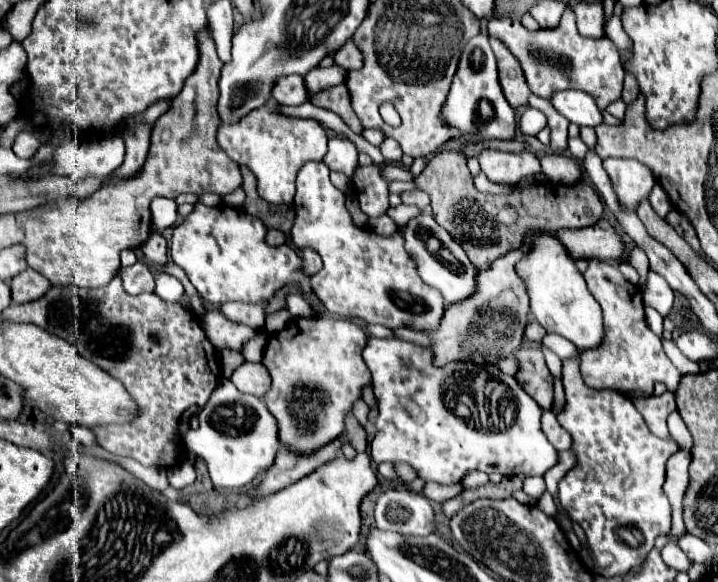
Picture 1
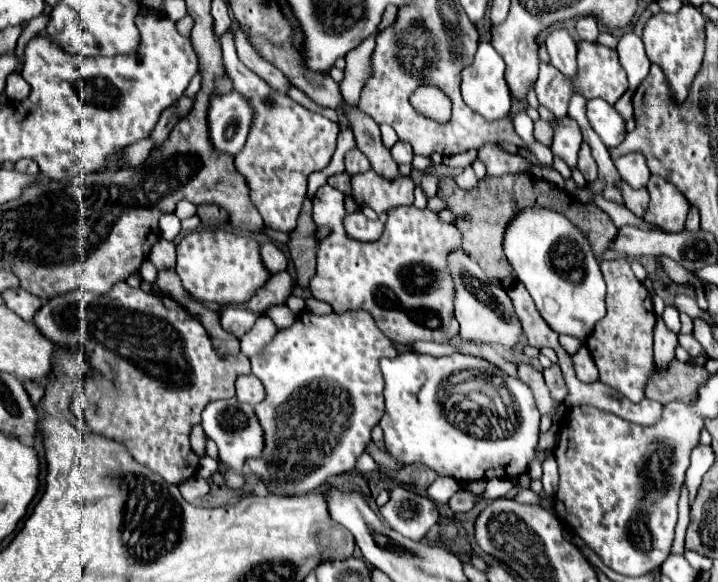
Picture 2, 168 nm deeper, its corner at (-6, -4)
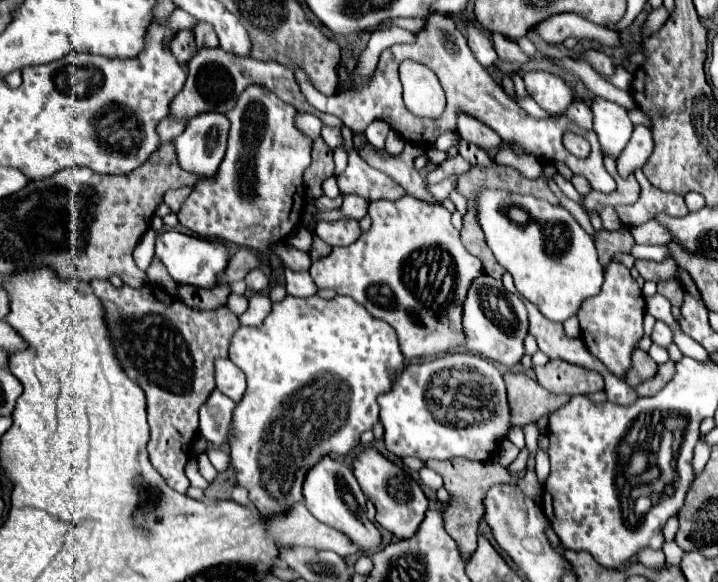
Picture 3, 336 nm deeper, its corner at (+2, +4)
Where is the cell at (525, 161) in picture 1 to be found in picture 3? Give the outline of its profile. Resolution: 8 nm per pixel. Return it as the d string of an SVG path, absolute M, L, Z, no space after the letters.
M468 115L458 117L458 133L460 133L460 139L472 145L478 145L480 149L486 149L486 151L494 151L502 147L502 139L500 135L496 135L496 131L492 131L490 127L486 127L484 123Z

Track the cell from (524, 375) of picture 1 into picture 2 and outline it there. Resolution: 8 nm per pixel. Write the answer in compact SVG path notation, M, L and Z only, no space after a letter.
M552 365L552 367L544 369L542 373L544 373L546 385L548 385L550 393L552 393L552 399L558 401L558 403L562 403L562 401L566 399L566 395L568 395L568 387L566 387L566 383L564 383L564 377L562 377L560 367L558 367L558 365Z

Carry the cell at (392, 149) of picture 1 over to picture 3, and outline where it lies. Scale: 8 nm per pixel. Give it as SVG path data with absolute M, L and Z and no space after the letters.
M390 131L384 149L386 149L390 155L400 155L400 153L404 151L404 145L406 145L406 141L404 141L400 135L396 135L396 131Z

